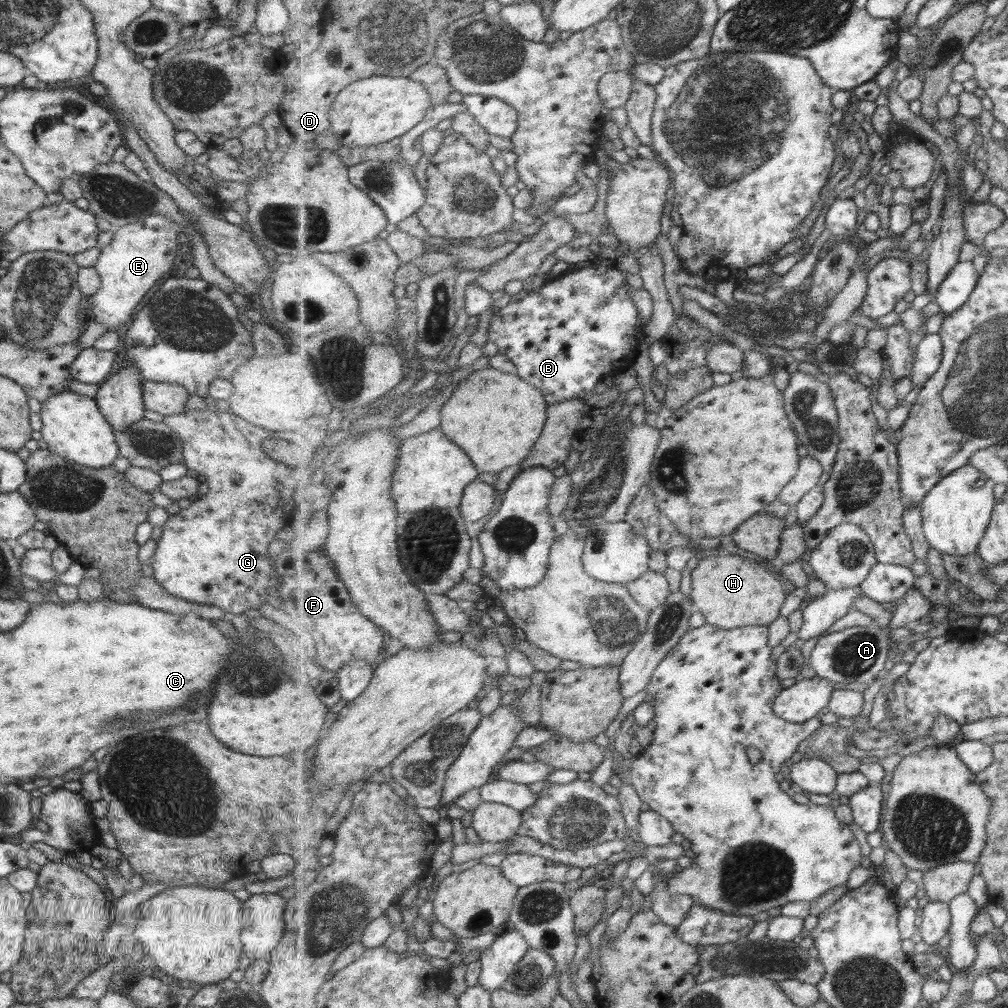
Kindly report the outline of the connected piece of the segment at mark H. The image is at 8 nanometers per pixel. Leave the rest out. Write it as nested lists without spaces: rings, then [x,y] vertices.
[[[726,553],[701,558],[692,571],[691,587],[690,596],[706,623],[727,629],[749,625],[768,627],[779,618],[781,606],[787,596],[784,584],[762,564]]]

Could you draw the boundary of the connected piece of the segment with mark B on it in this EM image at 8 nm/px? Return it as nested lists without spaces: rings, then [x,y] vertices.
[[[597,259],[598,262],[598,265],[572,267],[567,274],[544,284],[537,292],[528,293],[513,303],[500,303],[490,323],[488,340],[515,363],[517,375],[544,394],[548,405],[586,398],[604,376],[632,367],[641,344],[647,340],[648,322],[643,320],[643,308],[629,296],[625,276],[613,262]]]

